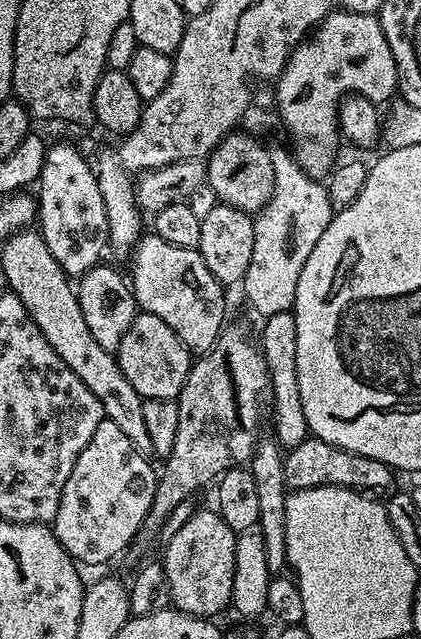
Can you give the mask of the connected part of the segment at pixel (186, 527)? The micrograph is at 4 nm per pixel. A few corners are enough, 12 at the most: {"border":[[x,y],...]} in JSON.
{"border":[[197,509],[160,558],[171,605],[214,618],[233,594],[237,533]]}

